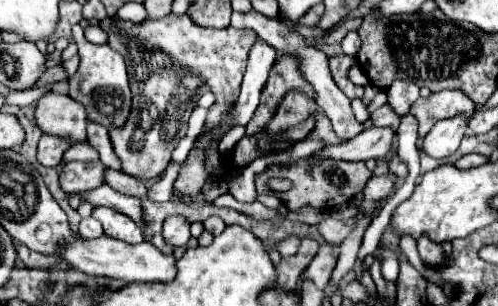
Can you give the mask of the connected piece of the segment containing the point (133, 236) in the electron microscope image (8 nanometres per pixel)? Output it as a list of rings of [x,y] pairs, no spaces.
[[[93,207],[93,217],[101,221],[105,233],[111,237],[117,237],[127,243],[141,243],[145,239],[143,231],[127,215],[117,213],[109,207]]]

